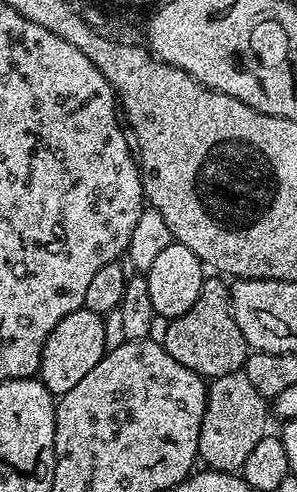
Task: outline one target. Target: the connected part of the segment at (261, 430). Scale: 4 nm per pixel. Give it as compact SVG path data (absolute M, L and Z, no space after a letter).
M244 369L212 379L205 392L203 424L199 428L197 453L200 461L205 461L204 465L210 470L241 471L243 464L247 464L248 454L255 449L255 444L265 438L265 425L268 422L271 422L271 410L267 399L255 392Z

